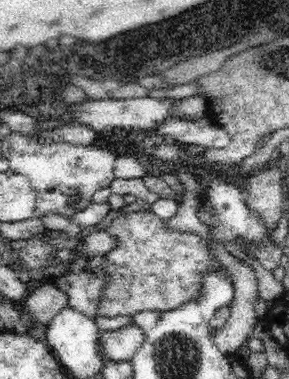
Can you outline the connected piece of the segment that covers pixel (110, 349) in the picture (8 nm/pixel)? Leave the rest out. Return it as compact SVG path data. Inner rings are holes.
M135 323L117 329L117 331L101 331L99 335L99 349L105 361L131 361L137 349L143 345L145 333Z

